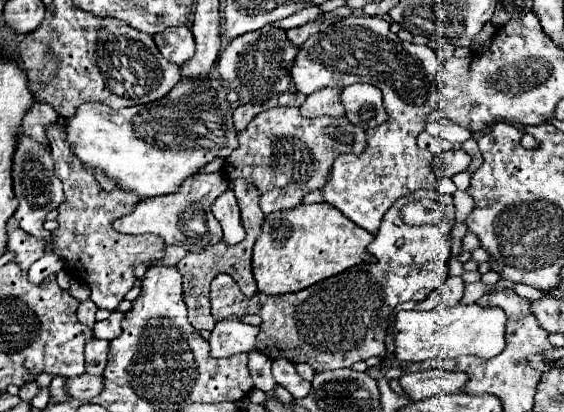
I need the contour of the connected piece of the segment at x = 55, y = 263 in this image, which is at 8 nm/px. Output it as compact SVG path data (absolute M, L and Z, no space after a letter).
M45 253L39 261L33 263L33 267L29 269L29 281L31 283L39 283L41 279L49 277L49 275L55 275L63 269L63 261L55 255L55 253Z

